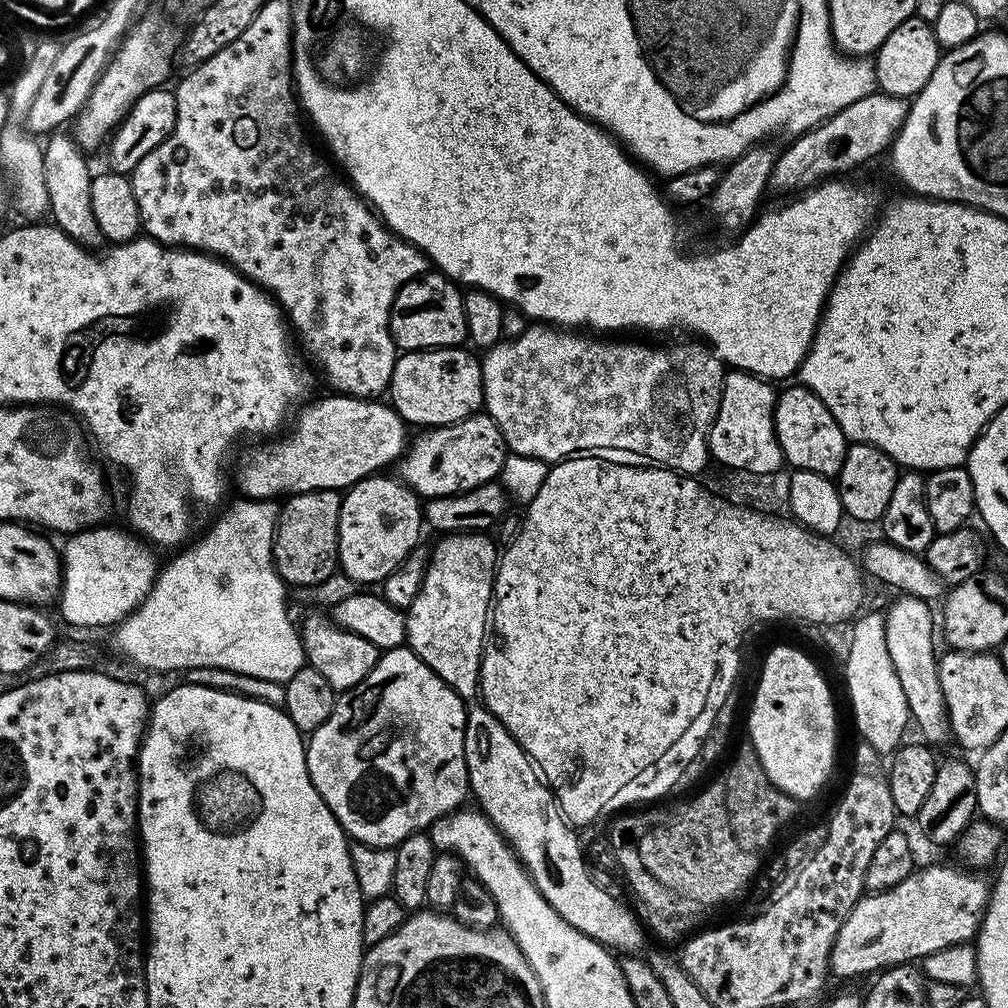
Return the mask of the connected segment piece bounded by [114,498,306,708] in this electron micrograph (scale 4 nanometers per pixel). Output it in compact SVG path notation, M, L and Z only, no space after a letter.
M239 498L216 520L212 532L208 532L197 544L189 543L181 547L175 553L176 556L168 565L161 567L156 583L148 591L148 596L130 615L115 625L116 648L132 664L140 668L153 668L156 672L172 672L175 668L192 668L186 676L187 683L206 686L210 690L238 694L246 698L254 698L258 702L266 702L275 708L283 708L286 702L286 690L284 685L298 670L305 667L304 641L300 639L297 625L292 625L288 617L290 610L289 597L286 595L286 585L276 572L276 563L272 560L272 539L276 537L276 523L280 520L280 504L275 499L253 500L251 498Z

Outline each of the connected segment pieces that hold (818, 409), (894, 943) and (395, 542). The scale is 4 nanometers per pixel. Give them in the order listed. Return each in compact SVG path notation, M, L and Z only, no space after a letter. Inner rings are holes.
M795 387L781 391L776 397L774 426L784 459L789 465L793 464L793 469L802 472L817 472L829 478L839 477L849 441L844 439L838 422L834 422L834 414L826 410L822 398L806 387Z
M932 864L929 868L913 871L898 886L887 888L885 892L873 892L860 897L854 910L842 922L838 938L832 947L830 972L836 976L864 976L867 972L879 973L885 968L904 966L909 962L923 961L955 944L969 943L980 931L980 922L984 918L984 909L988 906L990 895L989 881L984 881L975 871L963 867L951 868L948 864Z
M375 474L358 481L340 497L339 571L360 586L380 586L421 543L422 500L403 480Z

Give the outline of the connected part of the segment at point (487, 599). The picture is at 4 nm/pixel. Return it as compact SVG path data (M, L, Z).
M453 532L439 537L436 549L431 549L428 557L428 569L422 582L418 598L406 609L408 621L407 647L411 648L442 682L446 682L461 698L475 697L480 687L480 659L484 656L486 635L490 628L490 609L494 603L492 587L496 585L496 566L498 548L488 541L482 532Z

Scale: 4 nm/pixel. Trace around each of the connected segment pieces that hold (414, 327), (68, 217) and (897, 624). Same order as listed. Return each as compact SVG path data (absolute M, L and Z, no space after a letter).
M429 270L414 277L394 298L394 306L390 310L390 334L394 338L397 349L405 352L425 352L428 348L454 348L468 340L466 330L466 310L464 309L464 292L455 280L448 279L439 270Z
M60 130L49 135L48 142L43 145L48 212L56 227L61 228L71 240L77 240L89 250L96 250L101 247L99 244L102 244L102 237L98 222L94 222L94 210L90 206L90 186L94 172L88 169L85 149L66 133Z
M901 595L893 599L886 608L885 634L890 659L902 684L909 714L914 721L914 728L925 736L929 745L944 744L950 740L948 727L948 707L940 685L940 665L936 656L938 632L932 629L932 612L929 601L920 600L917 596Z

